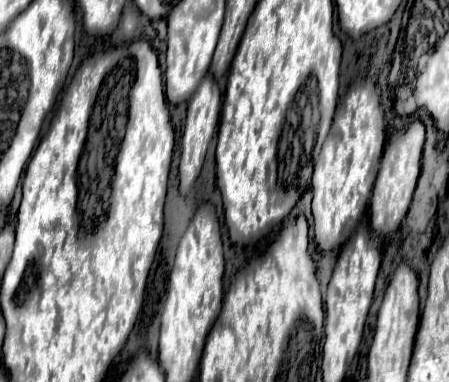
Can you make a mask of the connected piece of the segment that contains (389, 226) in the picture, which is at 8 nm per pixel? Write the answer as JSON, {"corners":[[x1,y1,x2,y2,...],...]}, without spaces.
{"corners":[[412,116,410,124,404,132,396,132,394,136,390,136,384,146,380,170,378,170,372,198,370,198,370,222,372,222,374,232,382,238,392,236,400,228,400,222,404,220,404,216,408,212,408,206,410,206,410,200,414,194,414,186,416,186,418,174,420,174,422,146,424,146,424,124,416,116]]}

